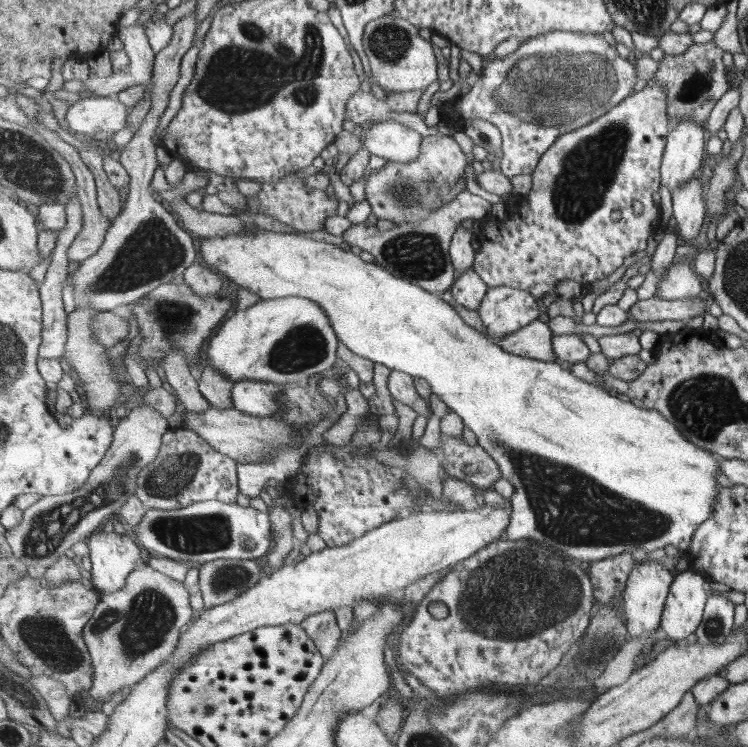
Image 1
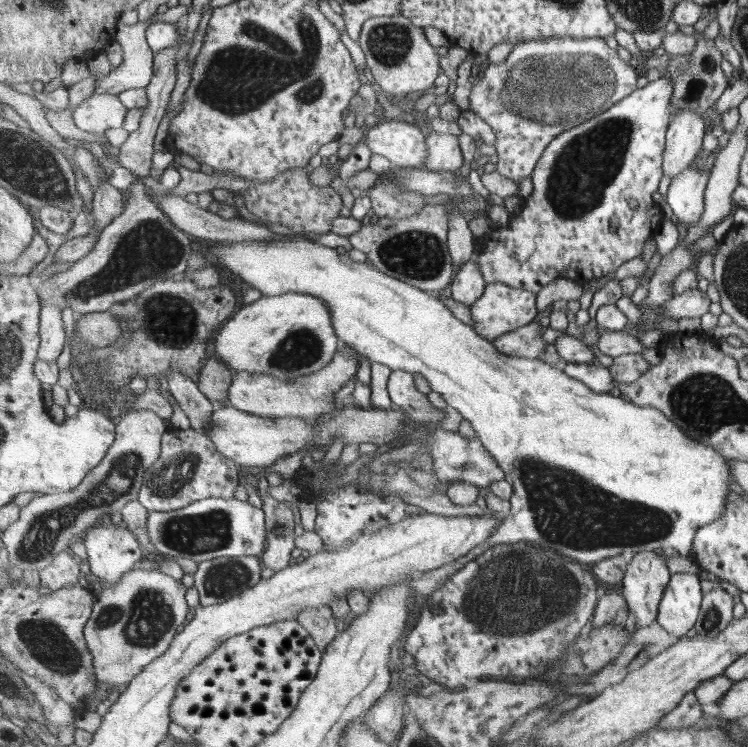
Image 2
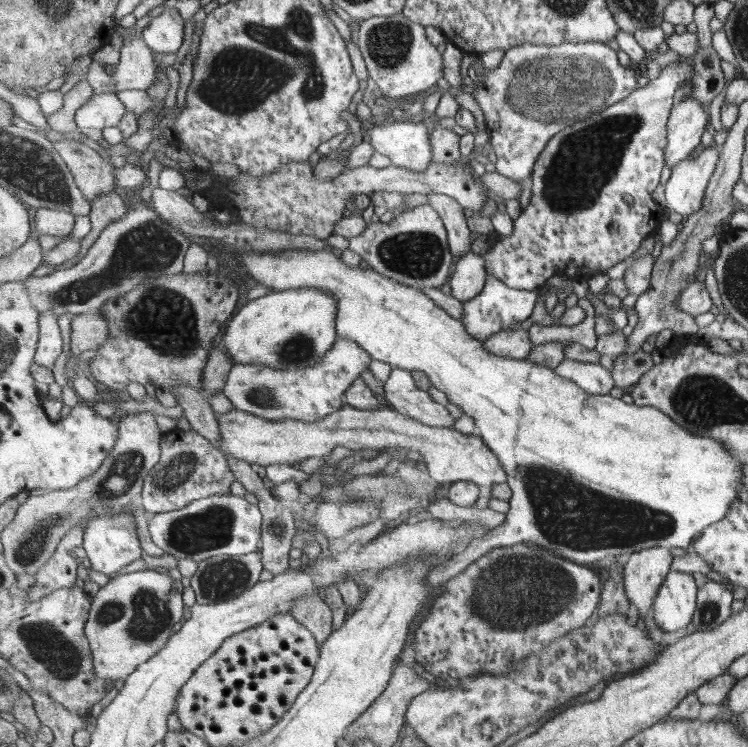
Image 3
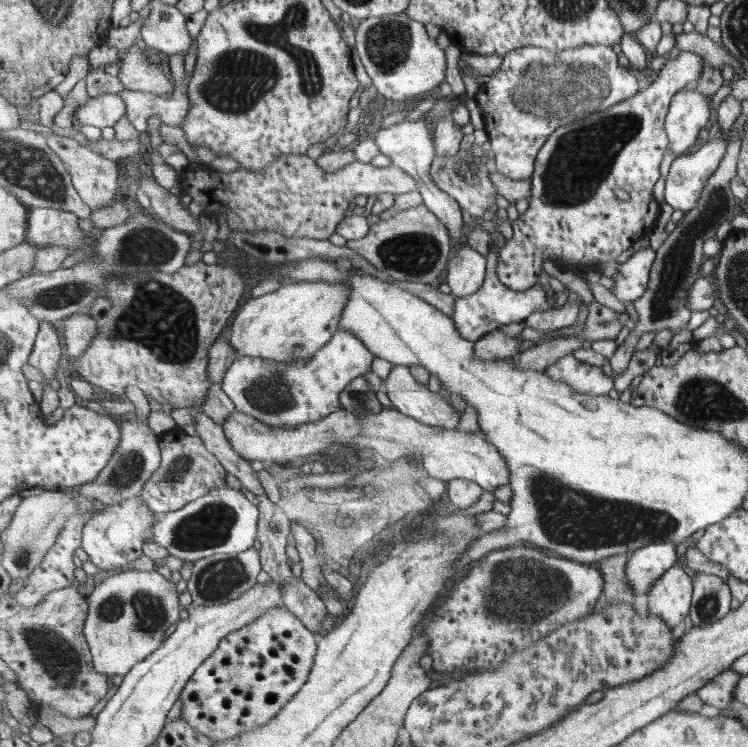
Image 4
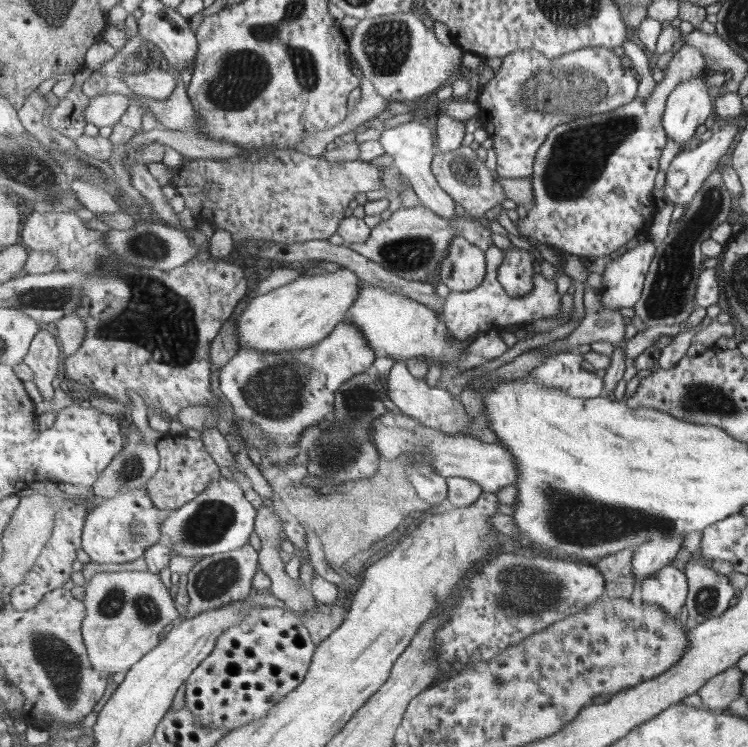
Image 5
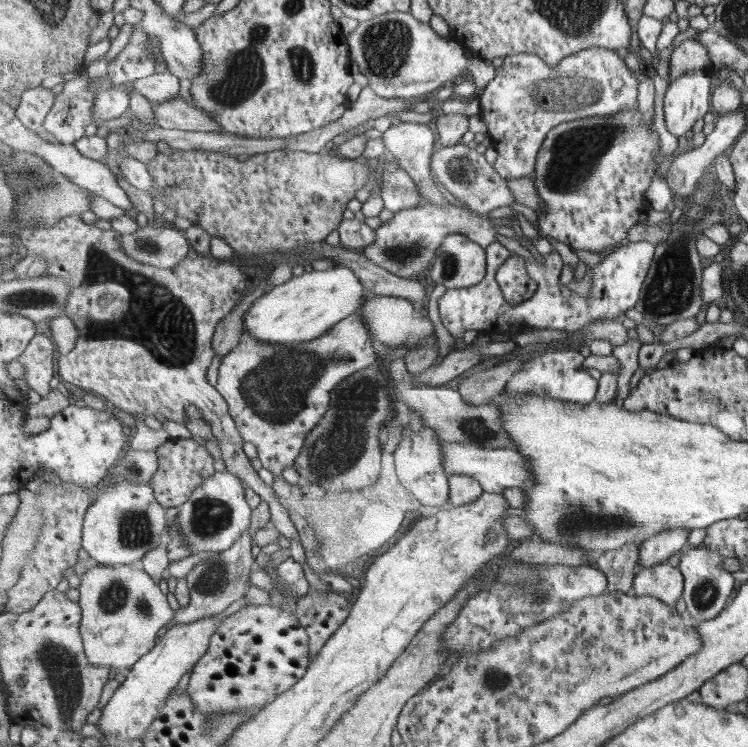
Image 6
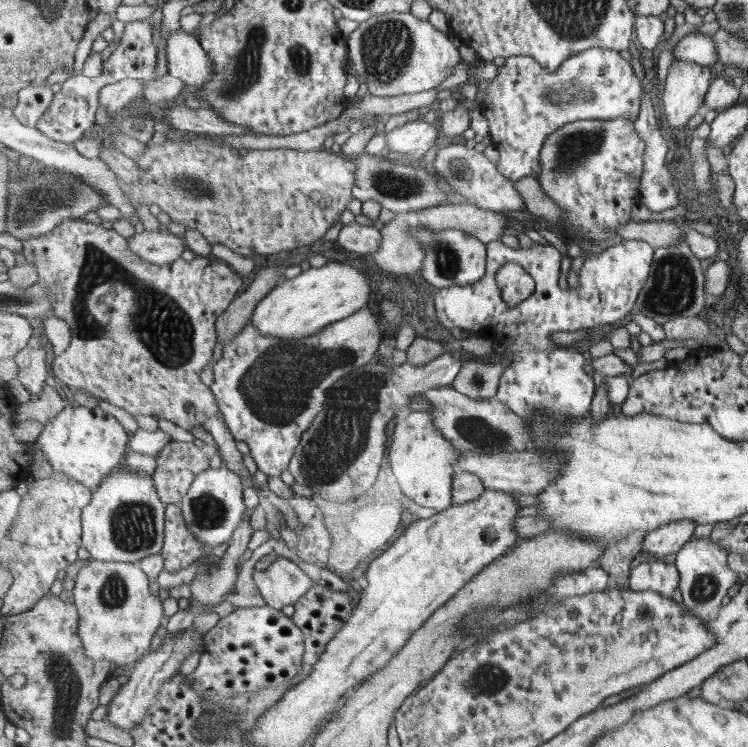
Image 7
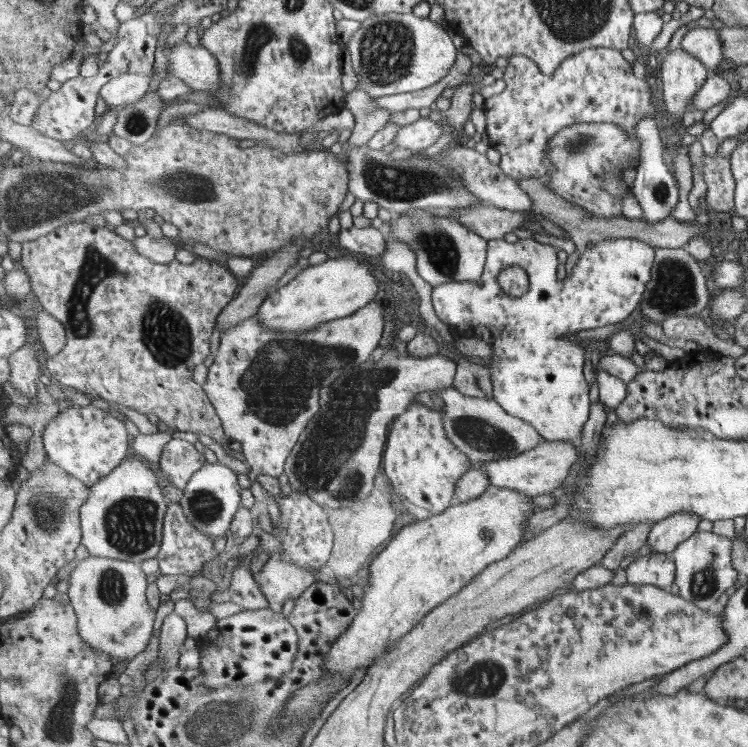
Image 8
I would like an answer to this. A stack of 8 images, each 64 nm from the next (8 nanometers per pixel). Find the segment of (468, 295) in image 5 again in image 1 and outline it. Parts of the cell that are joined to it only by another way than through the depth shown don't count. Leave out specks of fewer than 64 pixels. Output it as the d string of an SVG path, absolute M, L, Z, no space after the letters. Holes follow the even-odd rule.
M513 286L490 287L479 314L487 326L487 334L499 339L529 326L539 318L538 298Z

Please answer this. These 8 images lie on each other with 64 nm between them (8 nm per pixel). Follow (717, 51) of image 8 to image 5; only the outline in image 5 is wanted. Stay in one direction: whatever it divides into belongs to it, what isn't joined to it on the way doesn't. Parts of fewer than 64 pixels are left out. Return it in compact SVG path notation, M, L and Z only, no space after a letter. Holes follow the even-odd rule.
M682 45L663 71L663 80L647 100L637 97L634 102L619 106L617 110L557 126L536 155L532 177L535 202L520 221L519 233L549 245L559 253L579 258L613 254L637 238L637 233L648 228L658 210L654 189L655 178L659 174L659 158L667 144L668 135L662 126L667 99L675 92L677 85L698 78L707 70L707 60L702 51L693 45Z

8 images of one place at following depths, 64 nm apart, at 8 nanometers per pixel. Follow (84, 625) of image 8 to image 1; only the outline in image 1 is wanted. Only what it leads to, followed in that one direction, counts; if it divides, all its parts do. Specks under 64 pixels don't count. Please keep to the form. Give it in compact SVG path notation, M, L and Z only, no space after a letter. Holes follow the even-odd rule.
M149 566L134 570L121 590L101 592L96 612L83 634L95 667L89 694L96 701L104 702L121 688L135 686L171 656L179 645L181 628L196 617L183 581L174 580Z

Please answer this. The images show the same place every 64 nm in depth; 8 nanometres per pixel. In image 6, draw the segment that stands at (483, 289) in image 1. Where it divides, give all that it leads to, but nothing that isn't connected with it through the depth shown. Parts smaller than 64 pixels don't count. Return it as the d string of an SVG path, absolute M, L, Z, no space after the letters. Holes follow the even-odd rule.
M449 234L437 247L428 276L447 289L469 288L486 278L485 248L464 234Z

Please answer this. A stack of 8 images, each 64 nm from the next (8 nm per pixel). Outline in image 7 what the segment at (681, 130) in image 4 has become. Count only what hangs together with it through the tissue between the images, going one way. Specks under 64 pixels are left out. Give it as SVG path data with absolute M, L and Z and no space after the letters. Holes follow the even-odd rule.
M674 58L668 69L662 104L668 123L675 130L685 127L697 112L708 113L705 99L715 77L713 68Z

